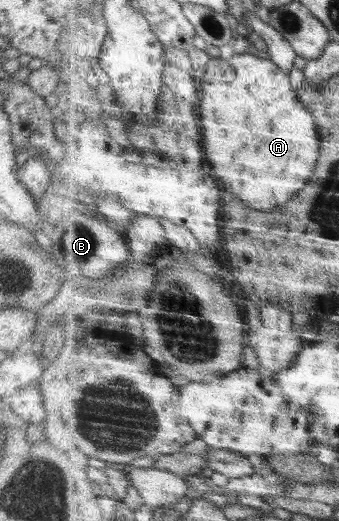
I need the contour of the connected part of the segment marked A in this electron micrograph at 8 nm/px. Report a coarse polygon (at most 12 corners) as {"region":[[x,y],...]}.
{"region":[[249,52],[200,79],[209,167],[254,209],[322,143],[289,71]]}

